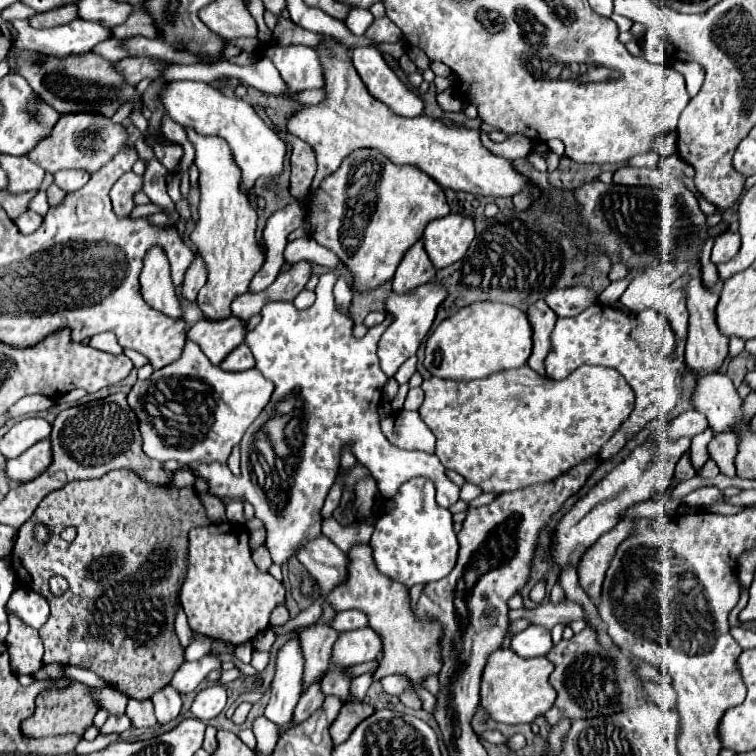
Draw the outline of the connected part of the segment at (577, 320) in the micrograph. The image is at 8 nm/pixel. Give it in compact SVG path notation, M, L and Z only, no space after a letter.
M593 303L585 311L581 311L581 315L557 319L555 329L551 333L551 349L543 363L547 377L553 377L553 379L565 379L571 371L575 371L581 365L601 365L601 367L617 369L633 387L637 397L635 409L629 415L629 419L623 423L623 427L613 435L613 439L601 449L601 455L599 455L601 459L609 459L611 455L621 451L627 439L633 433L639 433L645 427L645 423L649 423L651 419L655 417L673 419L681 411L691 409L689 387L693 383L691 381L693 377L685 363L685 353L681 343L677 345L677 351L673 353L673 357L651 355L647 351L641 351L629 337L633 327L635 327L635 319L631 319L629 315L619 313L611 305L601 303L599 307L597 303Z

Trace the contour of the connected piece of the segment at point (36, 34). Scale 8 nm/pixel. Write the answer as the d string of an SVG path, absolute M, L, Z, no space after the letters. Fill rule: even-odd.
M75 19L73 23L51 27L51 29L33 29L27 21L13 23L19 31L19 37L13 41L19 49L41 51L45 55L67 57L71 53L87 53L99 41L111 37L111 29L99 23Z

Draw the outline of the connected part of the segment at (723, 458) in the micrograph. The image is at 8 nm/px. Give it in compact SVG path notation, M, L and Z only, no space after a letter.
M721 433L709 443L709 455L719 465L721 473L733 477L733 461L739 449L739 433Z

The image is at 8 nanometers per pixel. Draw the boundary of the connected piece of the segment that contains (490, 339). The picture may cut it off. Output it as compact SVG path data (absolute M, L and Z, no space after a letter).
M481 301L463 307L449 319L441 321L439 327L429 335L425 343L423 367L439 379L471 381L489 377L497 371L521 367L531 355L531 325L527 315L505 303Z

